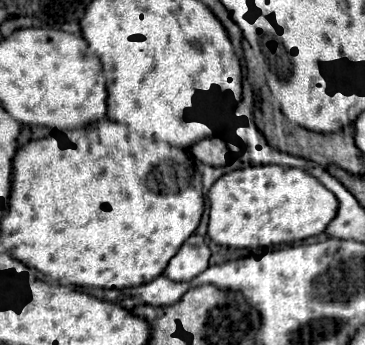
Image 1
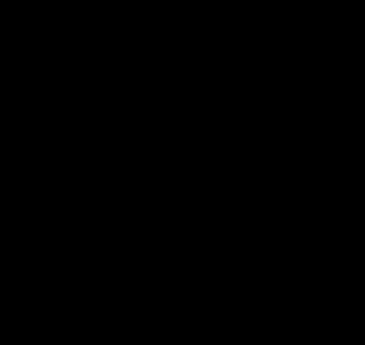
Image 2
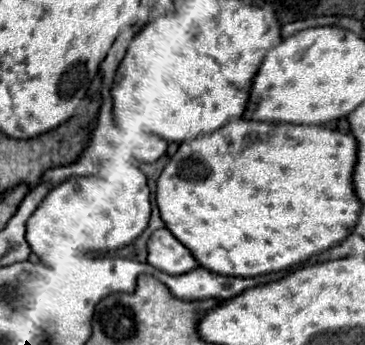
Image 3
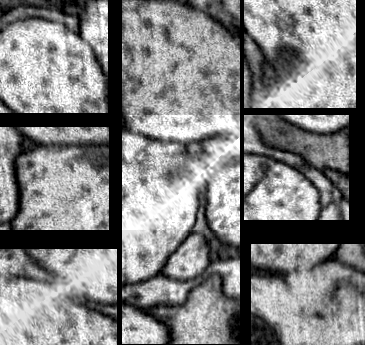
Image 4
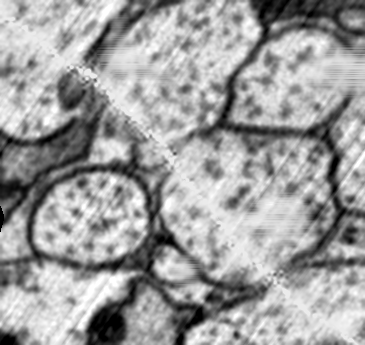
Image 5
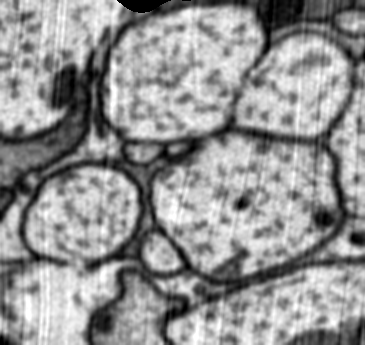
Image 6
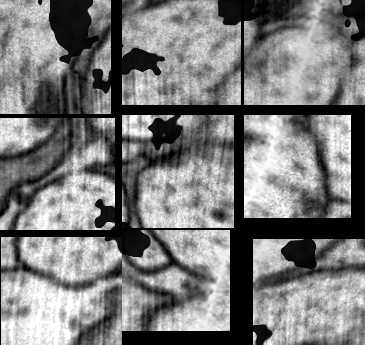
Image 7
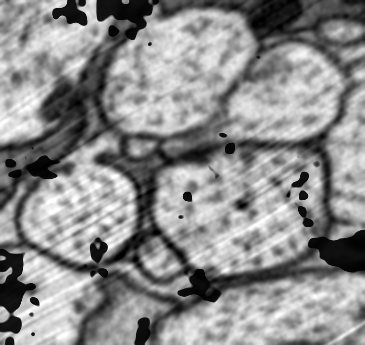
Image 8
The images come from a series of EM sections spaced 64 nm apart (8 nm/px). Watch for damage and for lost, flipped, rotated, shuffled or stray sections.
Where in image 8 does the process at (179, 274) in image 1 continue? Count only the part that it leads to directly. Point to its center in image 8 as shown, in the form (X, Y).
(159, 262)

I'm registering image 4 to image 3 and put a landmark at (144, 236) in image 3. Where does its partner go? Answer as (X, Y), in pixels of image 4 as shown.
(209, 237)

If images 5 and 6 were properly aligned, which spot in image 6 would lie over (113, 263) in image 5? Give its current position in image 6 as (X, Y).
(108, 255)

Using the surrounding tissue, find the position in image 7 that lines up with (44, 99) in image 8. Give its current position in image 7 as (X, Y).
(28, 105)

